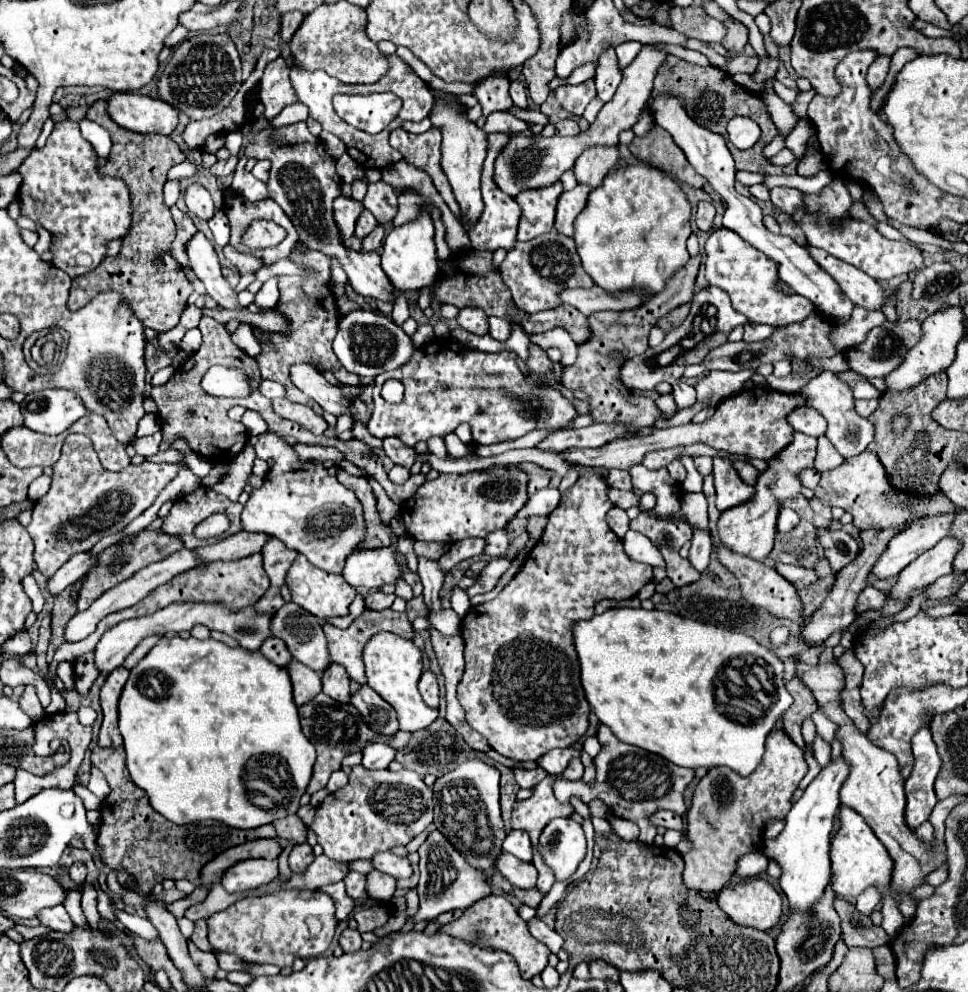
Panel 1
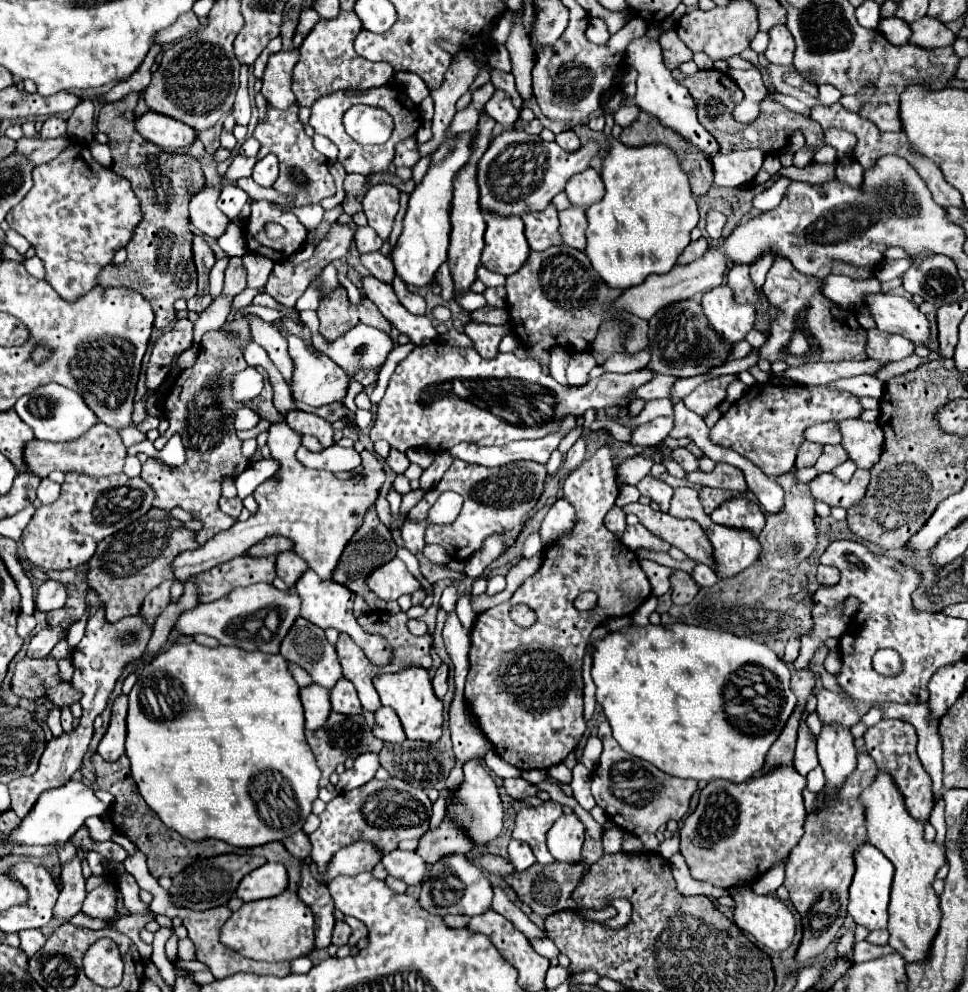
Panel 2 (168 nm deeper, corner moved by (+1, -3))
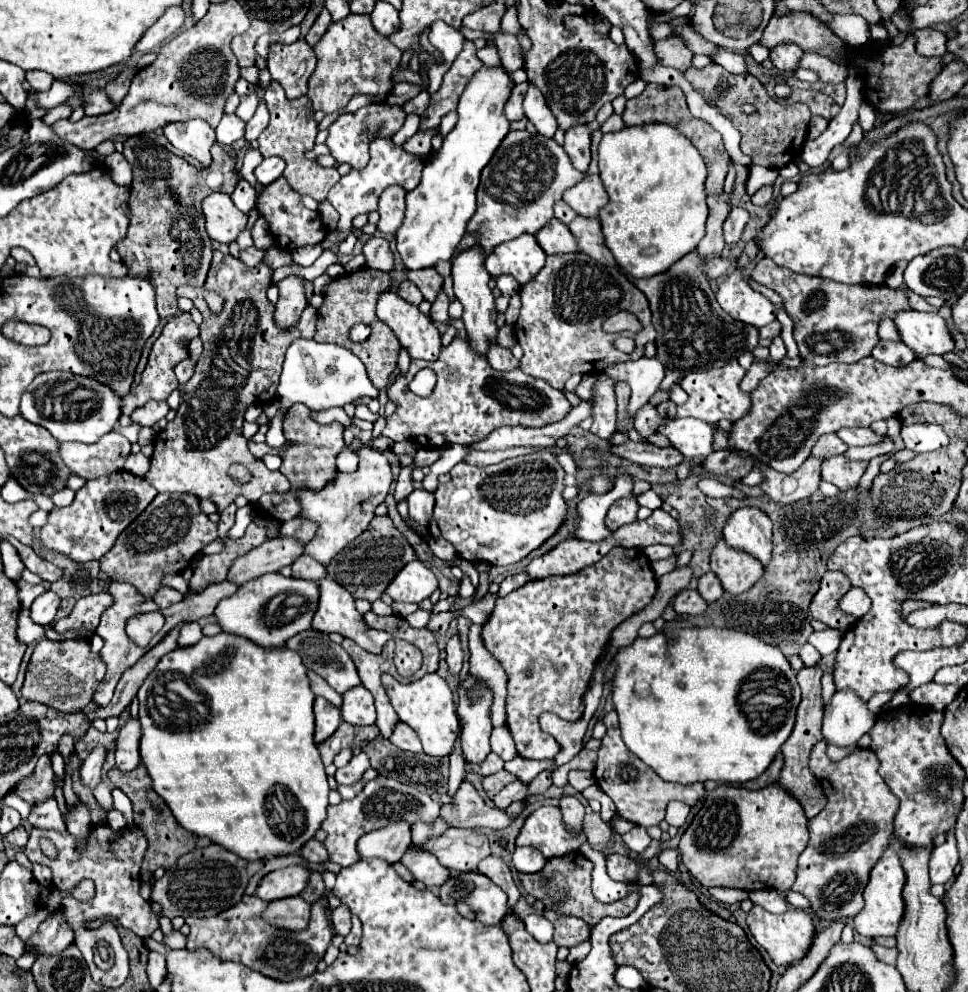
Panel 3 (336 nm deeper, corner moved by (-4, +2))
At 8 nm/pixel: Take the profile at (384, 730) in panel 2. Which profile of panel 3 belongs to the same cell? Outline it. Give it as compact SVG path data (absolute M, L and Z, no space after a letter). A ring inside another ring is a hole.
M396 722L394 724L390 742L394 746L398 746L402 750L408 750L408 752L414 752L414 754L420 754L422 752L422 746L420 746L420 740L418 740L416 732L408 724L404 724L404 722Z

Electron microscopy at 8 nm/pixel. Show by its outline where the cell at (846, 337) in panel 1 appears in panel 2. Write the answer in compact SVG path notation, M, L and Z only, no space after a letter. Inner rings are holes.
M879 329L867 331L869 359L877 359L881 363L893 363L893 361L913 355L913 351L915 351L915 345L901 335L891 335L891 333L885 333Z

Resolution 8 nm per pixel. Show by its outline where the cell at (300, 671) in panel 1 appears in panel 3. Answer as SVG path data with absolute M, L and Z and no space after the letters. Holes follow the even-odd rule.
M316 696L314 700L314 716L316 716L316 734L314 734L316 742L322 742L328 736L332 736L338 724L342 722L340 710L332 706L328 700L324 700L322 696Z

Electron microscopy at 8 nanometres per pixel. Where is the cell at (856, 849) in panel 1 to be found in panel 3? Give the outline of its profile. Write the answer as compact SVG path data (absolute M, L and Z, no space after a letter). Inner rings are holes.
M888 846L886 852L880 856L880 860L874 864L870 872L870 880L864 888L864 908L854 918L854 928L858 934L874 938L874 936L894 936L898 930L898 922L904 912L904 900L902 900L902 884L906 876L900 866L898 854Z

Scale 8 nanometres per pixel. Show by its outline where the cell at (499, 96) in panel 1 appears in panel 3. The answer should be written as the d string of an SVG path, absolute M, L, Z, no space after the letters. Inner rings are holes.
M526 82L516 84L516 86L512 88L510 98L508 98L506 104L504 104L504 114L506 114L506 118L508 118L510 122L512 122L512 120L520 120L520 118L524 116L524 110L522 110L522 96L524 96L526 88L528 88Z

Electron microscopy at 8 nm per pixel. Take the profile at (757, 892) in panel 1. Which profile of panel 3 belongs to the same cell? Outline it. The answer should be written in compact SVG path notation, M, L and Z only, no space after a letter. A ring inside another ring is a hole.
M754 904L752 910L748 912L748 928L752 932L752 936L756 938L756 942L766 948L766 952L770 954L770 958L778 964L778 966L790 966L794 962L798 962L800 956L804 956L810 948L810 940L814 936L814 924L812 918L796 908L788 908L782 914L772 914L768 910L764 910L762 906Z

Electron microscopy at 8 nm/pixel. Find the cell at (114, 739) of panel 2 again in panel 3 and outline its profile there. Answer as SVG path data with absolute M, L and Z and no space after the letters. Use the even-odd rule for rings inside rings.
M128 718L128 722L120 728L114 752L116 768L120 768L122 772L134 770L140 764L138 740L140 740L140 722L136 718Z

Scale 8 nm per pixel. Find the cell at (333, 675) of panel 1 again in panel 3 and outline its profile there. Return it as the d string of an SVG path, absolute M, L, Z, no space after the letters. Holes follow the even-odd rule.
M356 686L356 688L346 690L346 694L342 696L340 710L342 710L342 720L356 724L356 726L374 724L374 720L376 720L374 700L364 686Z

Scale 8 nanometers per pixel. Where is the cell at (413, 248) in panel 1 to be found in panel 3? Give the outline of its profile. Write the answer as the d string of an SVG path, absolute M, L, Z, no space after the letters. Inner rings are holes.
M484 66L480 72L476 72L460 98L458 124L444 138L442 148L434 150L426 156L422 182L412 192L406 194L406 218L404 218L402 228L396 232L396 248L408 270L422 270L422 268L434 266L436 262L450 260L456 246L460 244L460 240L466 232L466 224L476 210L476 188L480 182L480 172L490 162L490 158L496 152L502 138L510 132L510 122L504 116L504 102L506 102L510 90L512 90L512 78L506 74L506 70L502 66L498 66L498 68Z

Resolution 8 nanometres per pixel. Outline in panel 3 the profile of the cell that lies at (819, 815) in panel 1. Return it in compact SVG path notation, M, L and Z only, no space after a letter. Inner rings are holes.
M836 692L832 702L824 708L822 736L828 744L850 748L874 726L876 716L868 712L866 702L858 700L854 692Z

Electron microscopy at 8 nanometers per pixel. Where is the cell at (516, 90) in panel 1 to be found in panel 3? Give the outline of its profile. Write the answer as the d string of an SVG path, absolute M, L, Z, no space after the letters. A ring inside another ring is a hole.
M484 46L482 50L478 50L478 58L484 62L486 68L500 66L500 58L498 58L498 52L496 52L496 46Z

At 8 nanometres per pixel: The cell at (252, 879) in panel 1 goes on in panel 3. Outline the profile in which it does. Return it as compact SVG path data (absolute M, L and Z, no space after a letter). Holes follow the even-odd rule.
M288 866L274 872L268 872L256 890L256 896L270 902L286 896L296 896L304 890L308 882L308 868L304 866Z

